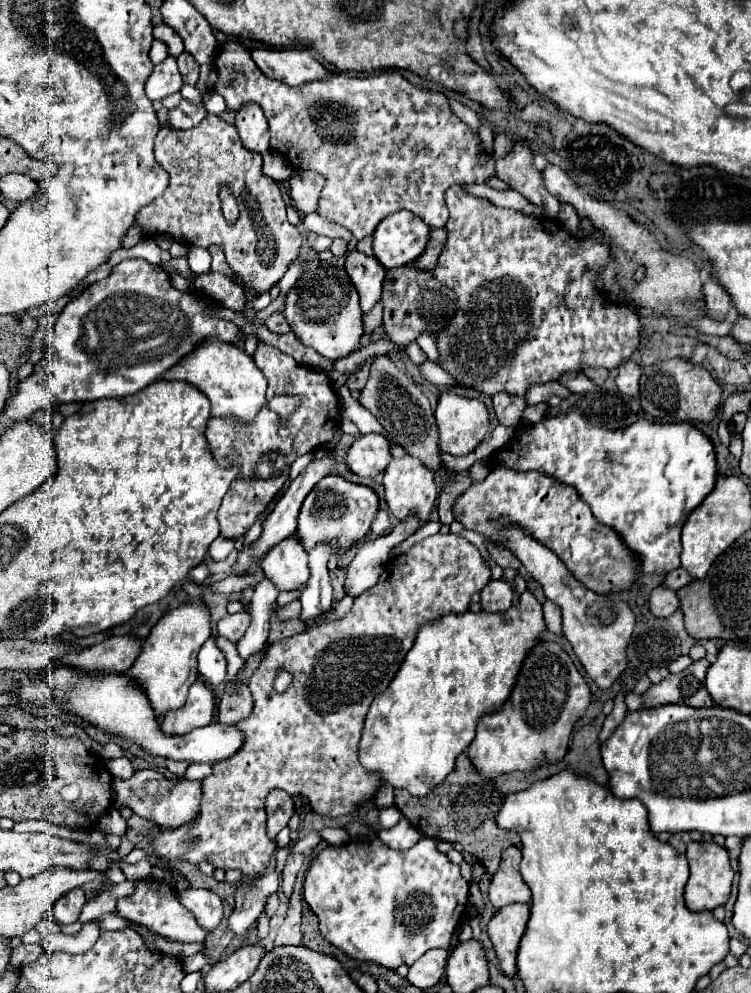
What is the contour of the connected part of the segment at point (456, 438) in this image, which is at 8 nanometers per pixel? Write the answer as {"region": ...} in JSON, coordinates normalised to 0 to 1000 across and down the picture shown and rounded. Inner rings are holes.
{"region":[[[602,395],[586,397],[583,401],[583,409],[578,415],[581,421],[581,429],[586,435],[586,445],[583,445],[583,453],[589,457],[602,457],[602,459],[621,459],[626,457],[652,435],[652,425],[650,425],[650,413],[647,409],[634,403],[634,401],[618,401]]]}

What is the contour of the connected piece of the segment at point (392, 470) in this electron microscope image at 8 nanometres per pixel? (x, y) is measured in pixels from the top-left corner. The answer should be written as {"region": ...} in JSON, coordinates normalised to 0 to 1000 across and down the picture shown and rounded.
{"region":[[[538,459],[538,461],[522,461],[522,465],[511,473],[511,502],[514,508],[530,524],[538,524],[543,518],[554,516],[562,524],[570,522],[573,514],[578,512],[578,504],[583,502],[583,489],[578,483],[578,475],[570,473],[559,461]]]}

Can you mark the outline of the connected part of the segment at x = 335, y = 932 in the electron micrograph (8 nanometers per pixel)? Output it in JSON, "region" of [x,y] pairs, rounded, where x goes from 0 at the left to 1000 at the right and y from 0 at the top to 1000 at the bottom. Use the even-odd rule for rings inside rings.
{"region":[[[562,842],[557,846],[554,852],[543,854],[543,856],[522,856],[517,854],[506,844],[501,846],[493,846],[493,848],[463,848],[463,850],[455,850],[455,852],[434,852],[418,866],[418,870],[413,872],[413,876],[407,878],[407,884],[405,884],[405,906],[410,908],[410,912],[415,914],[415,918],[423,922],[423,931],[426,931],[426,939],[429,939],[429,945],[439,951],[445,951],[447,955],[458,957],[466,965],[471,967],[485,967],[485,969],[498,969],[498,971],[506,971],[511,975],[519,975],[519,977],[527,977],[533,971],[538,973],[549,973],[565,959],[575,957],[575,955],[591,955],[597,957],[599,955],[599,949],[602,949],[602,943],[605,943],[605,935],[607,931],[613,928],[615,924],[615,918],[623,910],[623,888],[615,884],[613,880],[613,872],[610,870],[602,870],[594,860],[583,858],[581,856],[581,848],[578,844],[570,844],[570,842]]]}

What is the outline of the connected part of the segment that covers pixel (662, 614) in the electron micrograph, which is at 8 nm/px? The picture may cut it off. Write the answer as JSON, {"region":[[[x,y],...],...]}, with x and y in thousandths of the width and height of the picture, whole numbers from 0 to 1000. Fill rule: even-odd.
{"region":[[[884,588],[874,590],[866,598],[866,616],[876,622],[889,622],[895,616],[903,614],[903,600],[897,594],[887,592]]]}

